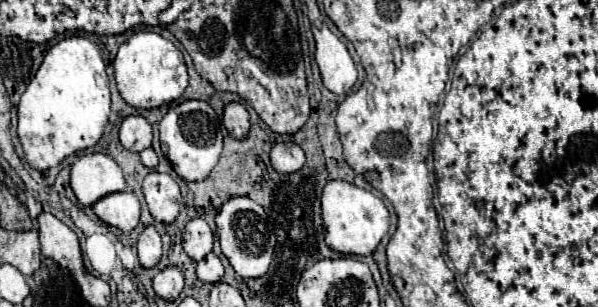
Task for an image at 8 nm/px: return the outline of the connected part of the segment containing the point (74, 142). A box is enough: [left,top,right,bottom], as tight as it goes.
[18,37,110,169]

